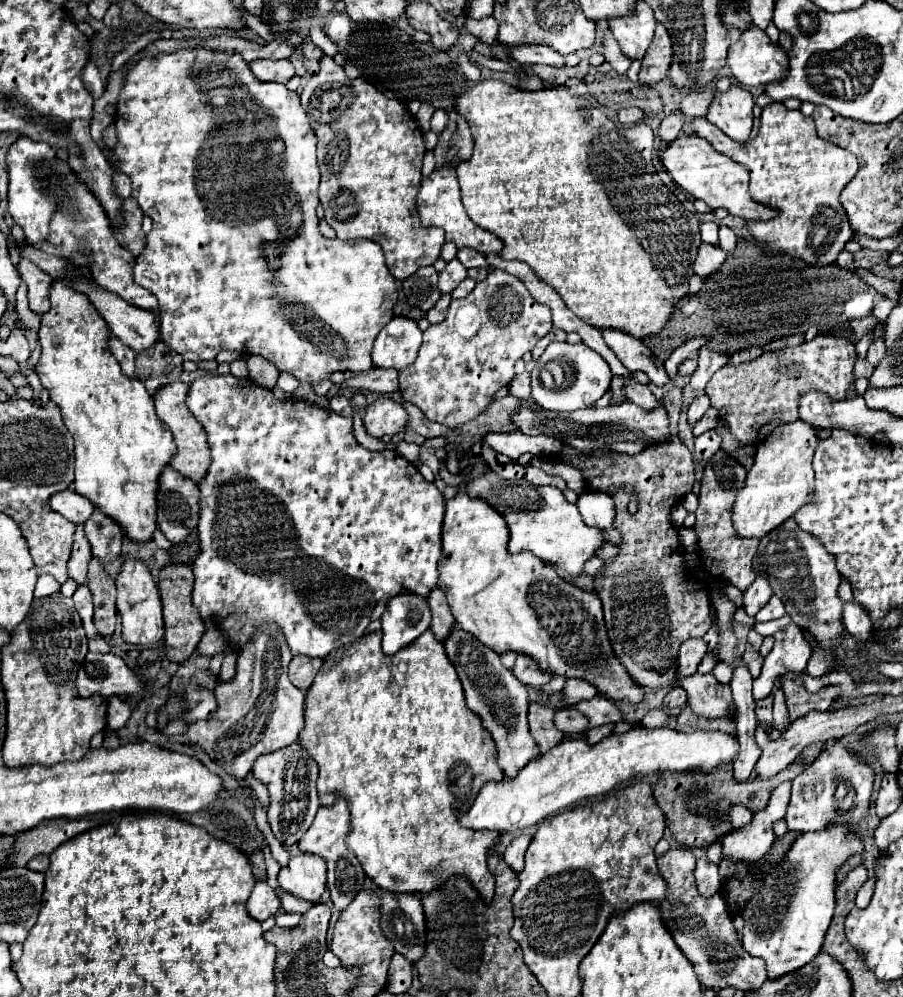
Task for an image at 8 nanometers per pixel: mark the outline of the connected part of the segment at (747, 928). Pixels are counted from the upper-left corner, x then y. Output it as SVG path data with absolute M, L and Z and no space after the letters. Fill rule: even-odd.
M828 826L826 830L818 830L818 832L802 832L794 840L790 850L786 852L784 860L780 860L778 864L772 866L772 870L768 872L772 876L768 876L768 874L764 876L762 888L758 890L758 894L752 900L752 904L754 904L752 916L746 916L746 920L744 920L742 944L748 954L758 956L766 962L770 980L782 978L782 976L806 966L820 952L826 930L828 930L832 914L834 914L834 906L836 906L836 898L834 898L836 884L838 884L836 874L850 856L854 856L862 850L864 850L864 844L860 840L860 832L846 830L844 826Z

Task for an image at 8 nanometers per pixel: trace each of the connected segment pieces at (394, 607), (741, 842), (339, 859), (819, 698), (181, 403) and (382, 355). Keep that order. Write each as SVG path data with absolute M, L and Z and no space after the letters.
M398 594L390 598L382 614L382 652L386 656L412 644L430 628L428 602L414 594Z
M782 782L774 790L774 794L772 794L772 798L770 798L770 802L766 806L766 810L756 812L756 816L754 816L754 820L752 820L750 826L742 828L742 830L734 830L734 832L726 834L720 840L720 844L722 844L722 860L720 860L718 866L720 866L720 878L722 878L722 882L726 882L728 878L732 878L736 874L736 864L738 862L758 862L772 848L772 844L776 840L776 836L772 832L772 824L776 820L782 820L784 818L788 802L790 802L790 782Z
M338 798L338 802L332 808L322 806L318 810L318 814L316 814L310 830L298 842L298 848L302 852L318 854L318 856L322 856L328 862L328 890L330 890L330 900L332 900L332 904L338 910L344 910L356 898L356 894L362 890L362 882L366 880L366 874L364 874L358 858L346 846L346 834L348 832L350 832L348 804L342 798Z
M790 672L790 674L784 674L784 696L786 696L790 722L794 722L794 718L802 718L810 710L828 712L832 702L840 696L840 686L828 686L818 694L810 694L804 682L798 678L798 674Z
M172 382L172 384L158 390L158 394L154 396L154 404L156 404L158 418L170 428L170 432L174 434L174 442L178 446L178 454L172 458L170 466L198 484L204 478L204 474L210 466L210 448L208 448L208 442L206 442L206 432L204 432L202 424L192 416L192 412L186 406L188 390L190 390L188 384Z
M392 318L374 342L372 360L376 368L402 370L416 360L422 344L422 330L410 318Z

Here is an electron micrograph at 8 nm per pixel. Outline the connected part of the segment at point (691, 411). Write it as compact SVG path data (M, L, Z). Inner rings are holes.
M704 394L704 396L698 396L690 408L688 408L688 426L694 428L694 424L704 416L704 412L710 408L710 398Z

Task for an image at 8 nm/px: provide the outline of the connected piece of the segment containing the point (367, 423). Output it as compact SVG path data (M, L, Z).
M380 396L366 408L362 422L366 432L374 438L394 436L406 428L406 410L390 396Z

